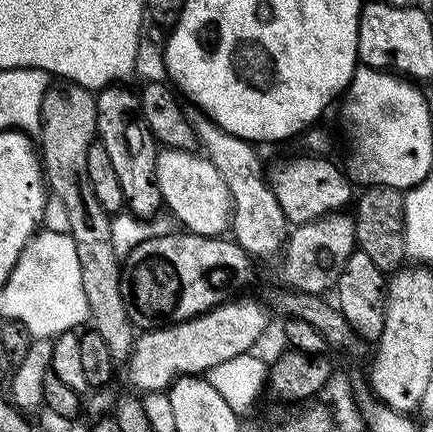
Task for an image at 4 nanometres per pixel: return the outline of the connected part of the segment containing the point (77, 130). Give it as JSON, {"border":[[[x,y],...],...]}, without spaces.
{"border":[[[56,82],[48,87],[42,100],[42,114],[40,115],[40,130],[38,133],[38,155],[42,165],[42,171],[47,187],[55,196],[55,199],[66,206],[66,214],[70,217],[70,230],[68,234],[74,240],[75,249],[78,252],[78,261],[82,272],[82,285],[86,292],[86,302],[89,303],[91,327],[106,341],[106,347],[110,350],[110,358],[117,362],[127,361],[132,354],[132,348],[136,344],[138,335],[127,310],[124,308],[124,299],[120,289],[121,259],[114,250],[114,242],[111,241],[111,224],[113,217],[102,206],[98,206],[98,198],[94,194],[94,186],[90,186],[90,173],[86,171],[86,154],[96,139],[96,98],[93,89],[84,88],[81,84],[71,82]]]}

